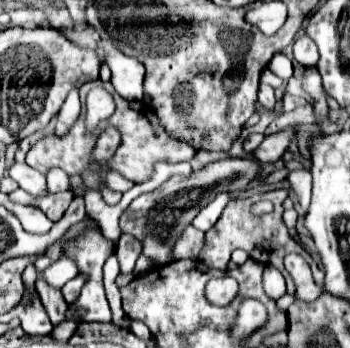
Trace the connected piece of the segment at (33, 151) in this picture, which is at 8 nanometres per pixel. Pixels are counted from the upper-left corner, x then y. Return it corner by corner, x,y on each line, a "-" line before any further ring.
82,112
80,120
68,134
58,136
56,132
52,132
38,140
26,154
26,164
44,174
50,168
62,168
72,176
78,172
78,166
88,166
96,134
102,127
105,126
101,124
94,130
86,128
86,114

